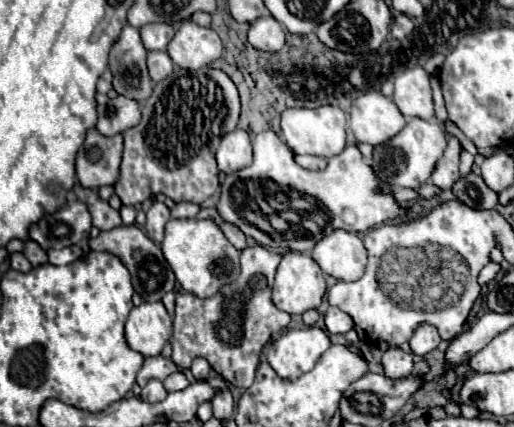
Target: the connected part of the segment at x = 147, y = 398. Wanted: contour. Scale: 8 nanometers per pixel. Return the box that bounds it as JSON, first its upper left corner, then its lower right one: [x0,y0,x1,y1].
[140,380,168,404]

